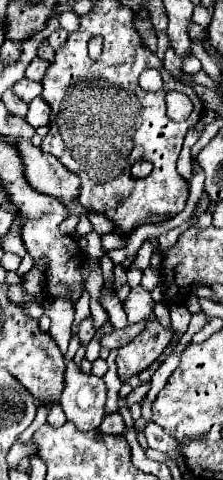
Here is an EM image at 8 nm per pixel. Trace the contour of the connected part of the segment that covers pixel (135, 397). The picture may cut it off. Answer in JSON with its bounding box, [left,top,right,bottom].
[127,383,149,409]

